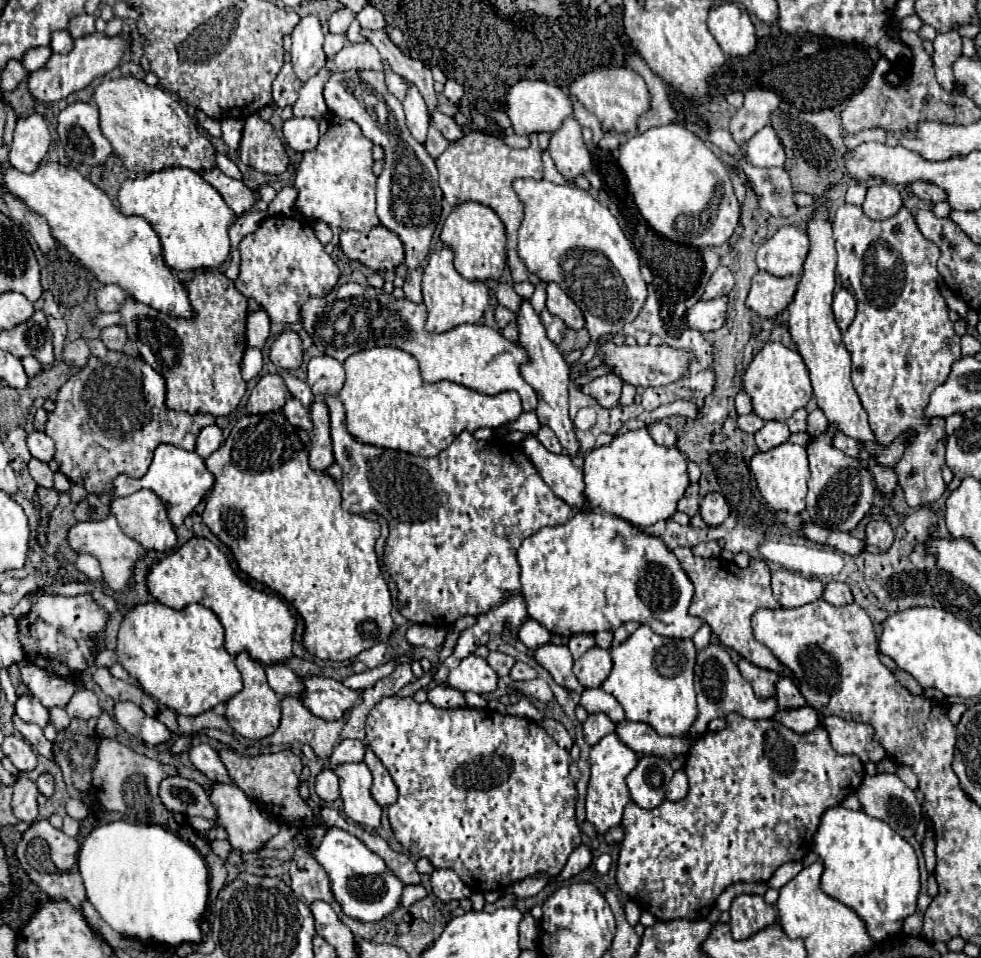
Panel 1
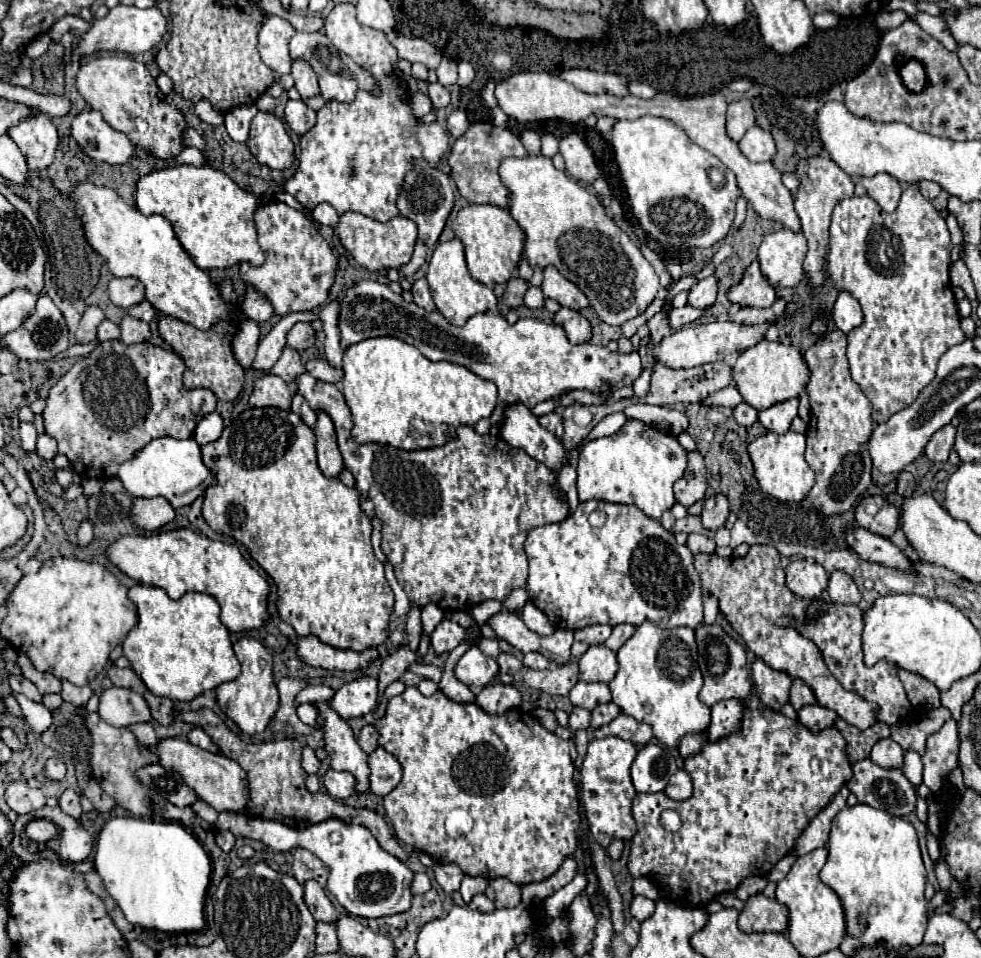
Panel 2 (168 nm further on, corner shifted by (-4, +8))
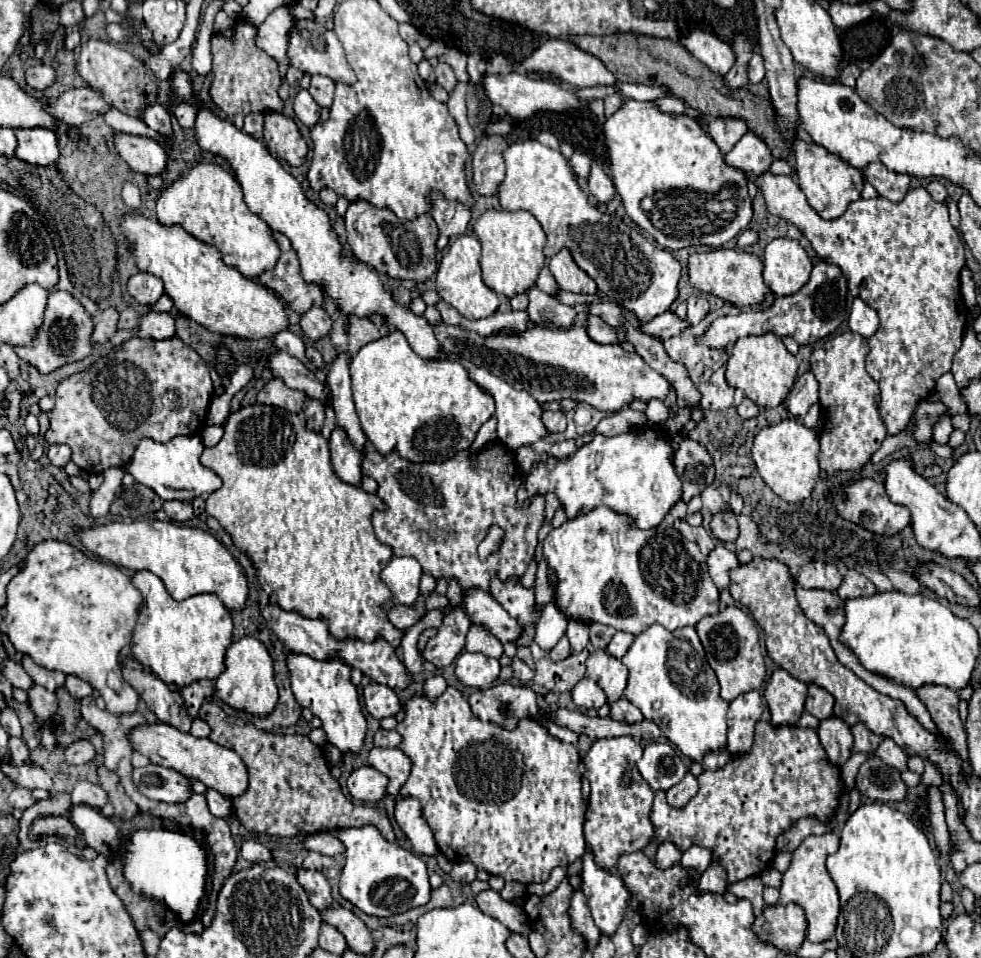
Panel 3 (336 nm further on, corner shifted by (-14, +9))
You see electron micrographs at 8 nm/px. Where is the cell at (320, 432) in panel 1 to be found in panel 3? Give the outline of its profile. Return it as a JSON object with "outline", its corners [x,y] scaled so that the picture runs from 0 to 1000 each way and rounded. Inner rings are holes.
{"outline":[[[345,446],[338,450],[336,456],[336,473],[338,473],[338,487],[343,496],[355,506],[369,504],[369,475],[359,467],[353,452]]]}

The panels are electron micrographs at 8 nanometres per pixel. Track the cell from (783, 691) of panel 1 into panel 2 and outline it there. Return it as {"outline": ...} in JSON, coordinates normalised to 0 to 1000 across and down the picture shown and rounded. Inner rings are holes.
{"outline":[[[809,708],[809,710],[807,710],[805,735],[807,735],[811,741],[815,741],[820,735],[832,735],[830,722],[828,722],[815,708]]]}

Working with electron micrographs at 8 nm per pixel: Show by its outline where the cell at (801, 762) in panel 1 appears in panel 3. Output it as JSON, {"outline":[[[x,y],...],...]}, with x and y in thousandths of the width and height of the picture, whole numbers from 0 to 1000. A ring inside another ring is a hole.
{"outline":[[[781,753],[771,757],[769,780],[762,786],[748,790],[738,803],[718,805],[712,817],[714,826],[697,844],[683,842],[675,826],[667,828],[663,853],[669,863],[669,876],[673,880],[685,878],[693,888],[703,882],[726,886],[726,897],[742,907],[744,922],[781,909],[791,892],[791,874],[809,855],[818,851],[846,855],[850,826],[860,822],[856,805],[844,794],[830,761],[789,759]]]}

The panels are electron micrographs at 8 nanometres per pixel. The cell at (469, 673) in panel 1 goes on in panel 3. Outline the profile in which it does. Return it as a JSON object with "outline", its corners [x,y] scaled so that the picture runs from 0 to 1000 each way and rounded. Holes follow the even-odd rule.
{"outline":[[[471,682],[465,690],[463,703],[471,715],[493,719],[508,709],[510,692],[491,682]]]}

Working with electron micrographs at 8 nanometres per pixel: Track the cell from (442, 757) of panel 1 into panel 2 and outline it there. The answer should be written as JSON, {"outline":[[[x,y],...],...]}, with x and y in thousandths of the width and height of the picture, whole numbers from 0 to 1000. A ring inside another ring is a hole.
{"outline":[[[416,716],[410,724],[396,731],[393,745],[381,758],[387,766],[385,777],[404,789],[410,800],[410,814],[391,831],[391,843],[404,873],[412,881],[438,891],[444,900],[467,902],[477,914],[495,919],[512,914],[530,925],[563,914],[575,896],[589,885],[591,837],[585,814],[587,777],[557,762],[540,743],[524,739],[514,745],[497,745],[485,735],[463,733],[449,720],[434,729],[426,718]],[[463,843],[477,846],[483,856],[481,866],[467,875],[459,875],[453,866],[453,856]]]}

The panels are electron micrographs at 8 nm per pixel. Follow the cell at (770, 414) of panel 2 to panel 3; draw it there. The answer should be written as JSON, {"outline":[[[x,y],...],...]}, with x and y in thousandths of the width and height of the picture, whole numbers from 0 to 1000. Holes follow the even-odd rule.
{"outline":[[[822,387],[813,394],[803,412],[803,429],[809,435],[820,435],[830,421],[834,421],[834,398],[828,387]]]}

